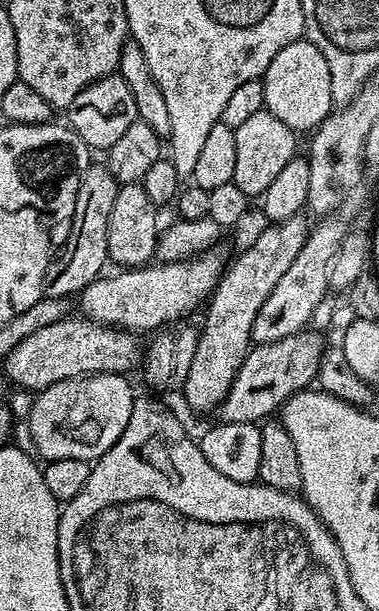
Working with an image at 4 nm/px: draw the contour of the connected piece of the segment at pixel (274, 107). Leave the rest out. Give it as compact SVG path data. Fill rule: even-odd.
M303 38L284 46L284 50L280 50L276 58L272 58L261 81L266 99L265 111L280 118L280 122L284 122L284 126L288 126L295 134L317 129L335 107L328 62L324 54L320 54L320 50L316 50L314 43L308 39Z

